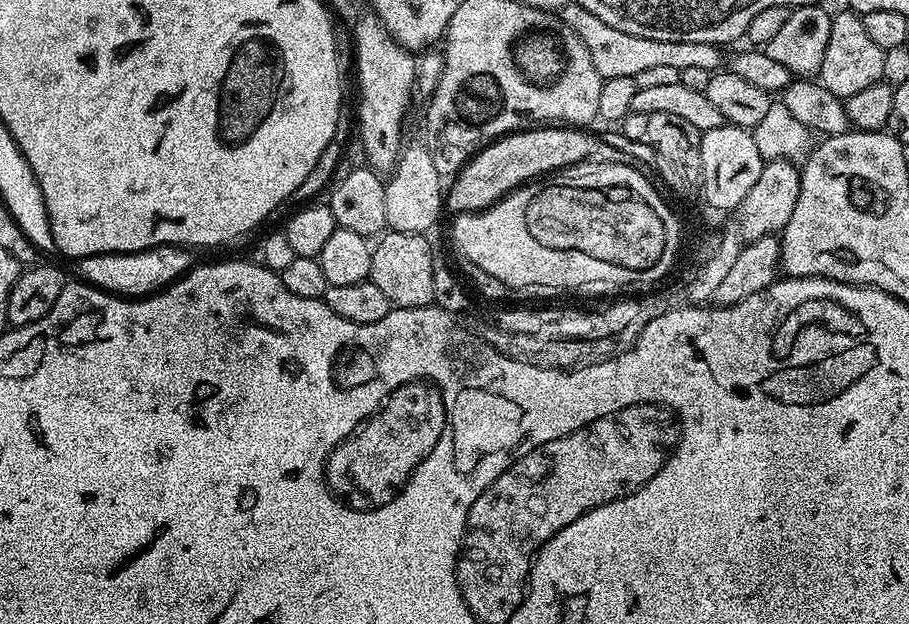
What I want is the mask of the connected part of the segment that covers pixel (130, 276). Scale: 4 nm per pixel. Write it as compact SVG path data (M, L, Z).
M160 245L146 251L105 252L102 255L84 256L77 261L77 277L83 283L112 295L142 298L175 283L191 269L194 261L187 252L187 249L177 245Z

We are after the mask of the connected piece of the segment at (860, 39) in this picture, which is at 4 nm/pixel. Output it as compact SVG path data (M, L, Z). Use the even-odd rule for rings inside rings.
M842 9L832 17L830 39L826 46L825 57L818 73L819 83L840 99L848 99L866 87L883 79L887 55L875 45L866 33L863 19L849 9Z

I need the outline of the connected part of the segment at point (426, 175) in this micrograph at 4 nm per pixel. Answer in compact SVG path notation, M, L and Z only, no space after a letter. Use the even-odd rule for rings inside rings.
M423 143L412 144L401 151L400 159L391 169L392 177L387 177L386 190L386 222L393 232L427 233L427 228L436 224L442 212L442 178L438 170L434 170L434 162L430 158L427 147Z

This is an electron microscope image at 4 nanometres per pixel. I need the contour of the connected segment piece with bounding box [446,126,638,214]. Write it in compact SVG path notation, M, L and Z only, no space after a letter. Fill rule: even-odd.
M536 126L500 137L477 152L459 172L452 184L446 188L446 208L452 214L483 212L497 200L504 199L509 192L557 170L567 170L588 162L596 164L625 164L637 167L638 161L628 152L611 148L596 136L587 136L587 131L576 126ZM588 159L588 160L584 160ZM556 168L556 169L555 169Z

